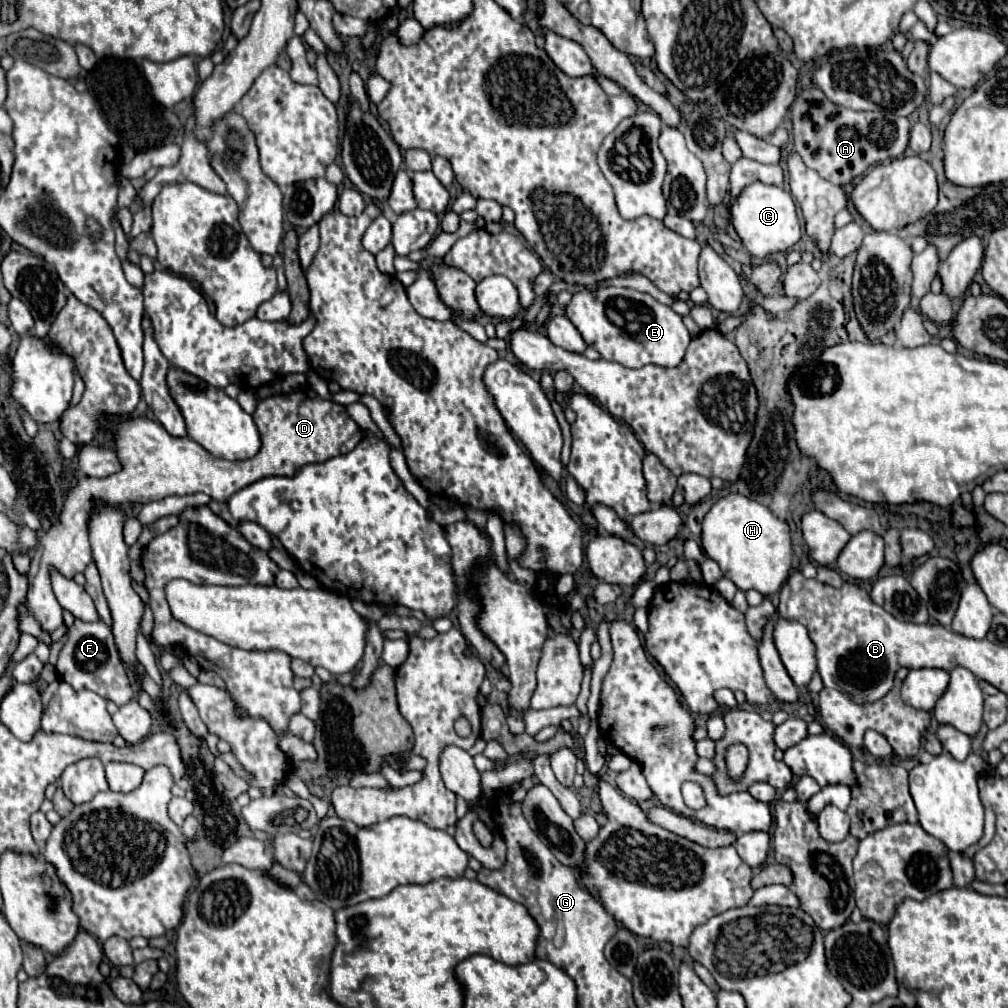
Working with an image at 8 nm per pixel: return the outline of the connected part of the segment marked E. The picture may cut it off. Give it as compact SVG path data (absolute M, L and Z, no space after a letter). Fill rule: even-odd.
M583 288L573 294L571 302L565 306L565 316L601 358L619 362L627 368L641 368L645 364L677 366L691 342L683 318L677 312L633 288Z

